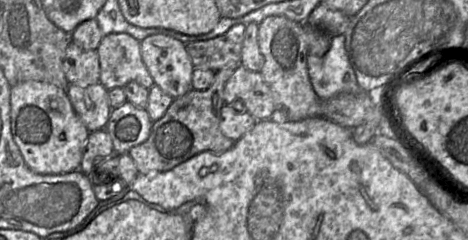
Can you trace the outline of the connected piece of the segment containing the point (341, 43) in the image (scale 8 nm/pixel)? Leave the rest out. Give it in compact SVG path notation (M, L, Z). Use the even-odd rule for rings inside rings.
M345 36L330 37L330 48L323 56L307 57L310 82L320 99L361 90L345 49Z

